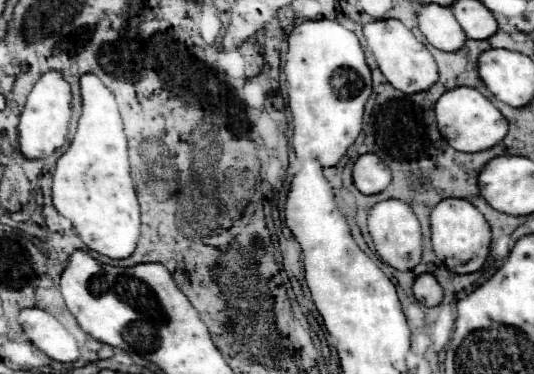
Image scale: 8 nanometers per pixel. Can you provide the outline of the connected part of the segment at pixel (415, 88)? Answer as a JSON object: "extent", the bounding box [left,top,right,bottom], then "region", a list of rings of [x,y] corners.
{"extent":[363,19,439,93],"region":[[[385,19],[385,21],[373,21],[363,27],[367,45],[385,75],[385,79],[399,91],[403,93],[421,93],[433,87],[439,79],[437,63],[425,43],[421,43],[401,21],[397,19]]]}

